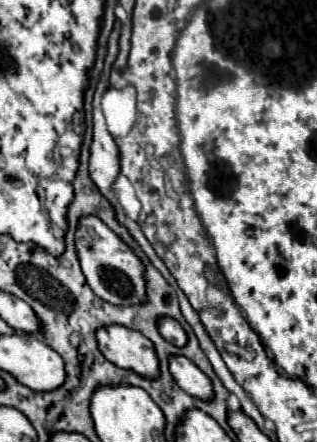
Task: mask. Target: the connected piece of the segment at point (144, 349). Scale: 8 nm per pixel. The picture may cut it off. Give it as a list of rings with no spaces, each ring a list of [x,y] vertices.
[[[120,324],[96,330],[96,342],[106,360],[120,368],[130,368],[140,376],[158,376],[158,360],[154,346],[146,336]]]

